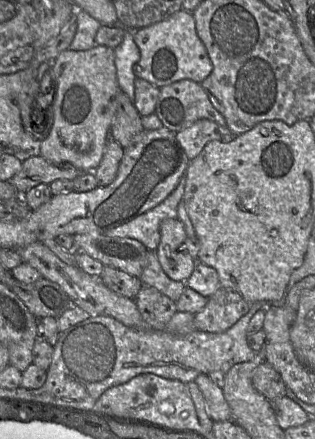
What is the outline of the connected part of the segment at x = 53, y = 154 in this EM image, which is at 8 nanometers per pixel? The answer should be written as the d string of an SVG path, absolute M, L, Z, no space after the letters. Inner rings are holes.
M95 46L85 51L67 49L50 63L49 71L55 84L52 126L47 137L36 142L36 153L53 164L70 163L82 173L93 172L98 167L108 141L110 126L117 110L117 98L121 91L114 61L114 49Z

